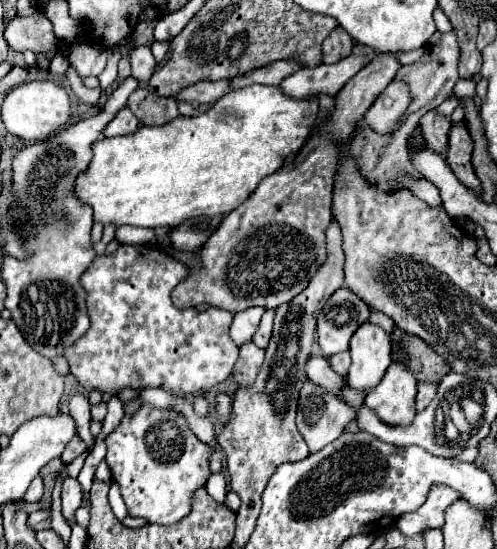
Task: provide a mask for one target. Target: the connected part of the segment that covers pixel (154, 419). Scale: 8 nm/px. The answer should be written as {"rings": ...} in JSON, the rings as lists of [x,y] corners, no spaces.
{"rings":[[[142,405],[134,415],[126,415],[106,437],[106,463],[118,483],[130,517],[142,517],[158,525],[174,525],[190,513],[192,495],[210,477],[212,449],[190,429],[186,417],[172,409]]]}

